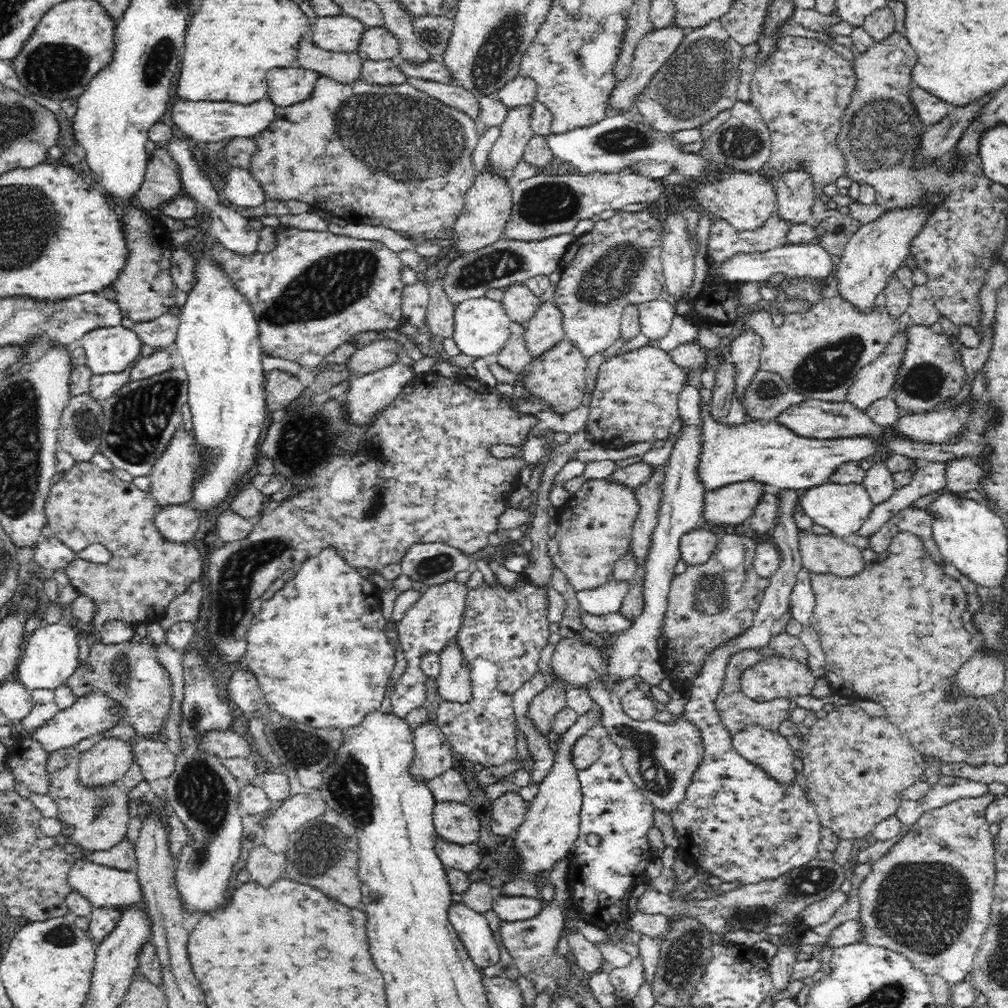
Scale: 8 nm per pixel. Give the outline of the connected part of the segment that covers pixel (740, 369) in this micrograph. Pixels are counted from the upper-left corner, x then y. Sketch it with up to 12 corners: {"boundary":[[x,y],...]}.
{"boundary":[[748,328],[731,342],[738,397],[758,372],[763,338]]}

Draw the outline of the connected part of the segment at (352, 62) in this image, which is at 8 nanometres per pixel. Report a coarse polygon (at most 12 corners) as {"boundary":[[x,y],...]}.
{"boundary":[[302,40],[295,65],[350,84],[362,79],[356,52]]}

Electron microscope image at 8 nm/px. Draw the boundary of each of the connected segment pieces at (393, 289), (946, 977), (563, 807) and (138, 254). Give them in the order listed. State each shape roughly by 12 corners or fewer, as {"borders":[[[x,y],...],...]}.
{"borders":[[[282,226],[217,254],[263,352],[316,367],[393,330],[403,262],[376,240]],[[998,797],[925,811],[858,886],[855,944],[968,979]],[[595,704],[552,736],[552,768],[515,830],[521,868],[551,869],[579,836],[573,750],[602,722]],[[140,206],[122,210],[127,250],[112,281],[134,322],[181,307],[171,232]]]}

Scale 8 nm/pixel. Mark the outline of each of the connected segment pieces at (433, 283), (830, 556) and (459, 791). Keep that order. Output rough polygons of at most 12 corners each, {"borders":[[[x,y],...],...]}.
{"borders":[[[436,266],[425,272],[427,334],[453,338],[455,307],[439,288]],[[798,529],[803,568],[850,577],[866,566],[847,538]],[[456,769],[427,780],[437,802],[462,801],[468,785]]]}

